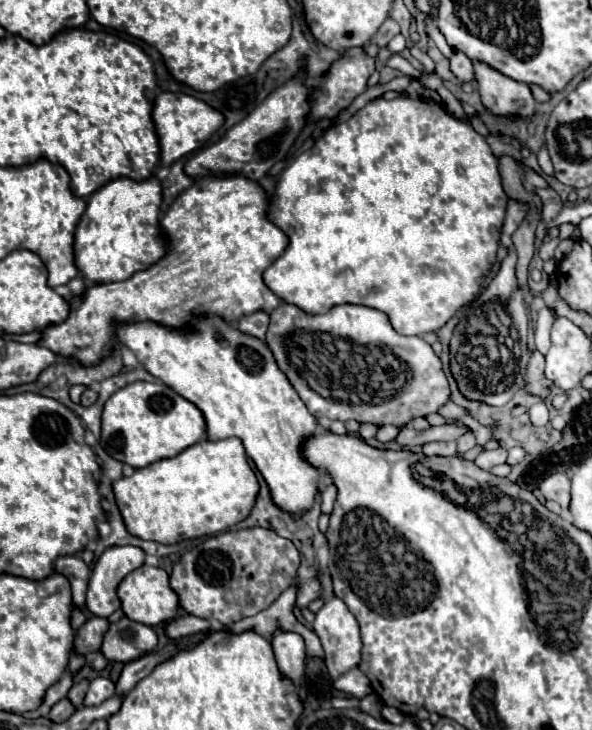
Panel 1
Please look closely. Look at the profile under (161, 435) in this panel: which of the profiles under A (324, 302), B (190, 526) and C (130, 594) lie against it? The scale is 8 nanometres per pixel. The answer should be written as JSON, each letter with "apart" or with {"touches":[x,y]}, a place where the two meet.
{"A":"apart","B":{"touches":[171,456]},"C":"apart"}

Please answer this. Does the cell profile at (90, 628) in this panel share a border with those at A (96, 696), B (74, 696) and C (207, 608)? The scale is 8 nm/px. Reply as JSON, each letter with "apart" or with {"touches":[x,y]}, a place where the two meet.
{"A":"apart","B":"apart","C":"apart"}

